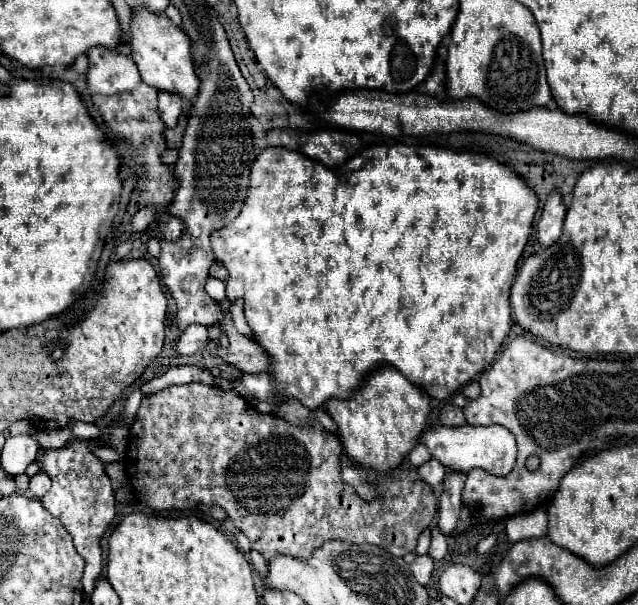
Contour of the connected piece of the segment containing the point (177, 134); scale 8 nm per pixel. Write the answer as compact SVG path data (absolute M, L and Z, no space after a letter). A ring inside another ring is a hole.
M183 115L183 117L179 119L179 125L177 125L175 129L167 129L167 131L165 131L167 147L171 147L171 149L179 149L179 147L181 147L181 139L183 139L185 127L187 127L187 117Z

